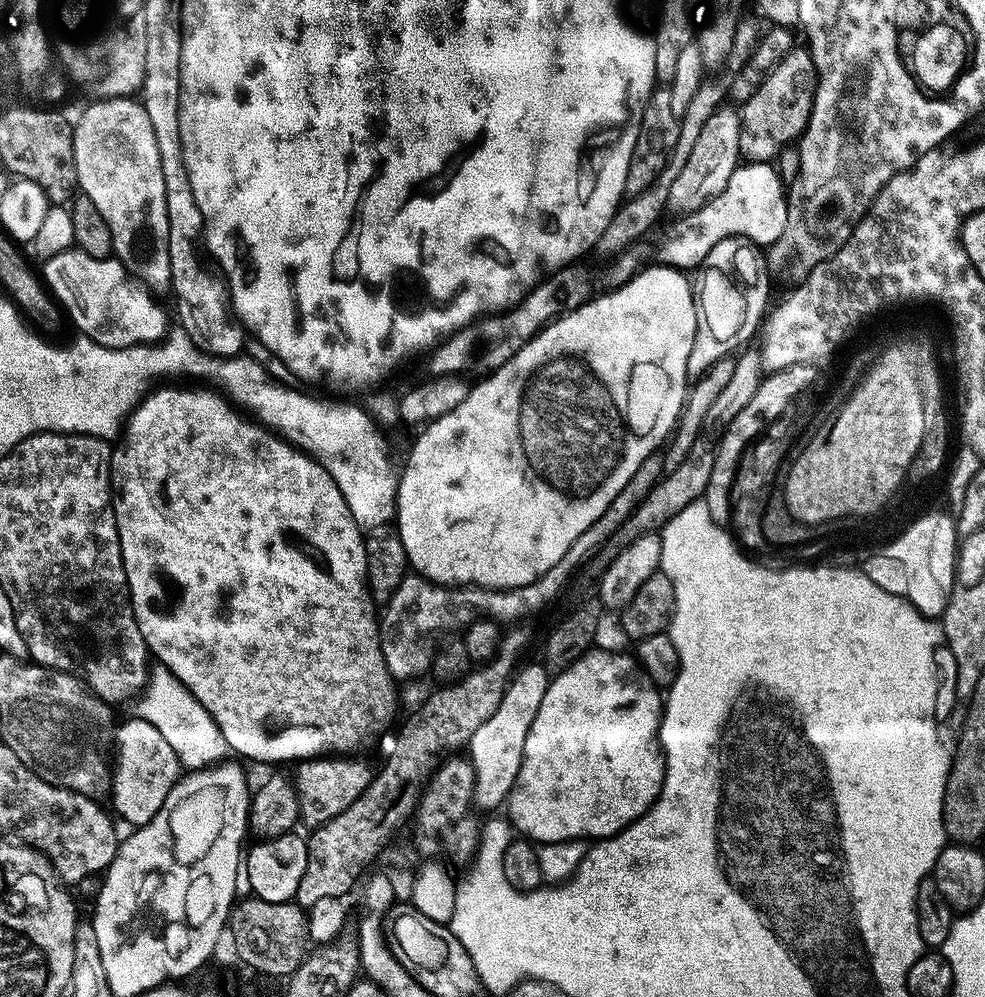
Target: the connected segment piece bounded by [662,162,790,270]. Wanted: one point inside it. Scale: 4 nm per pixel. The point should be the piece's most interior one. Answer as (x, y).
(754, 205)

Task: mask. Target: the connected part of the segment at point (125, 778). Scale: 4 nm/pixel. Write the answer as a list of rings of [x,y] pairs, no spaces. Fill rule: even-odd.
[[[131,718],[118,728],[118,744],[120,740],[120,757],[114,760],[114,781],[112,795],[121,816],[130,826],[148,824],[162,810],[162,802],[166,802],[166,794],[175,786],[182,775],[182,765],[178,754],[170,747],[170,742],[154,730],[145,720]]]

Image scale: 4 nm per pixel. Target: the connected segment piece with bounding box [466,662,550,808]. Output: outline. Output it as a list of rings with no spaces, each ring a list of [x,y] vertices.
[[[543,663],[528,664],[519,672],[520,669],[509,681],[507,688],[504,689],[504,697],[502,702],[498,702],[498,710],[494,710],[494,714],[490,714],[490,718],[486,718],[486,722],[482,722],[482,726],[478,726],[478,730],[474,730],[471,740],[466,745],[466,752],[471,759],[474,770],[471,803],[480,808],[496,808],[499,804],[501,807],[507,801],[508,791],[514,786],[514,782],[518,778],[518,770],[522,766],[526,734],[534,722],[534,714],[538,714],[542,694],[546,694],[548,689],[550,673],[545,670]]]

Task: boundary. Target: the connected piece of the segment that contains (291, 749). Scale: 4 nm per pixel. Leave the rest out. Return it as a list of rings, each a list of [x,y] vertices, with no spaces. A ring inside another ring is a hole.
[[[172,388],[155,392],[153,391],[136,405],[136,411],[128,418],[126,431],[119,443],[115,445],[112,454],[112,487],[118,493],[112,497],[112,508],[116,511],[118,538],[120,539],[120,549],[128,579],[130,611],[136,617],[136,625],[146,642],[149,653],[153,657],[156,655],[160,659],[157,661],[168,667],[192,691],[194,696],[198,698],[198,702],[202,702],[204,709],[214,718],[218,730],[222,730],[222,738],[226,738],[228,747],[233,753],[236,751],[238,755],[245,756],[248,760],[292,760],[291,762],[328,758],[333,754],[352,754],[355,748],[362,747],[371,736],[376,736],[391,726],[392,719],[396,716],[396,687],[398,684],[393,679],[391,670],[387,668],[386,658],[383,657],[378,604],[373,599],[368,583],[366,546],[364,545],[365,533],[354,518],[354,514],[350,514],[350,506],[346,502],[346,498],[342,498],[342,490],[338,490],[332,475],[317,460],[313,460],[312,457],[292,447],[286,440],[279,438],[257,423],[246,418],[240,420],[238,416],[240,414],[225,403],[219,395],[216,395],[217,397],[211,396],[208,392],[175,392]]]

